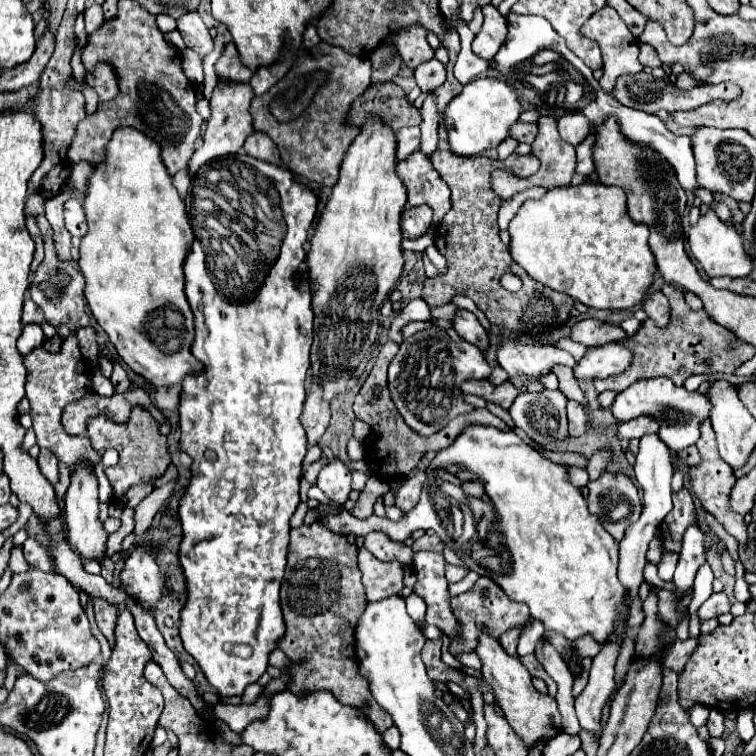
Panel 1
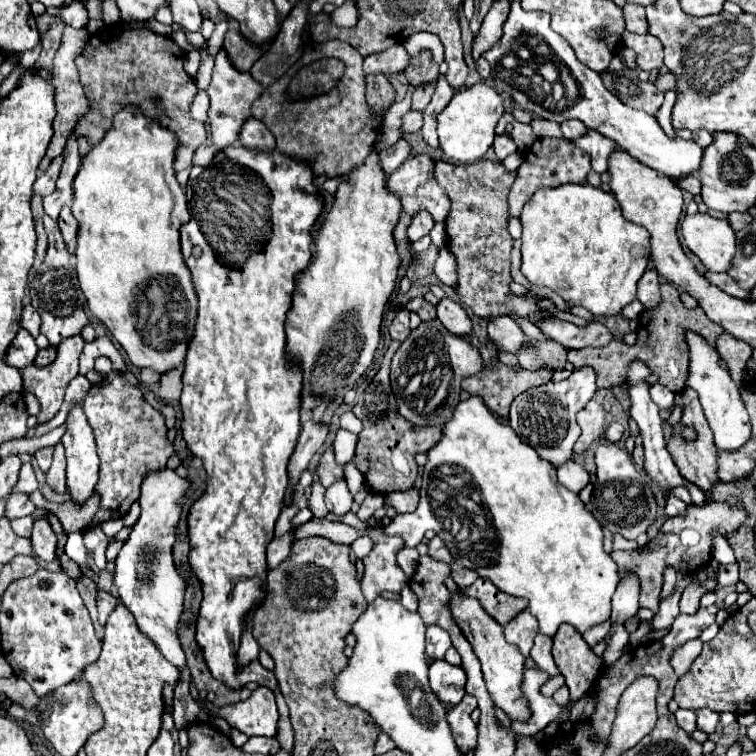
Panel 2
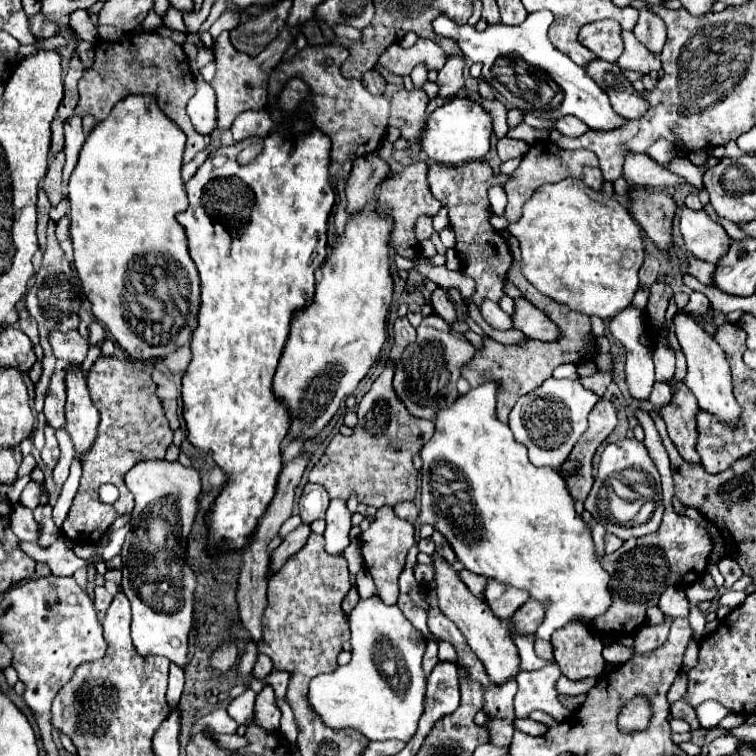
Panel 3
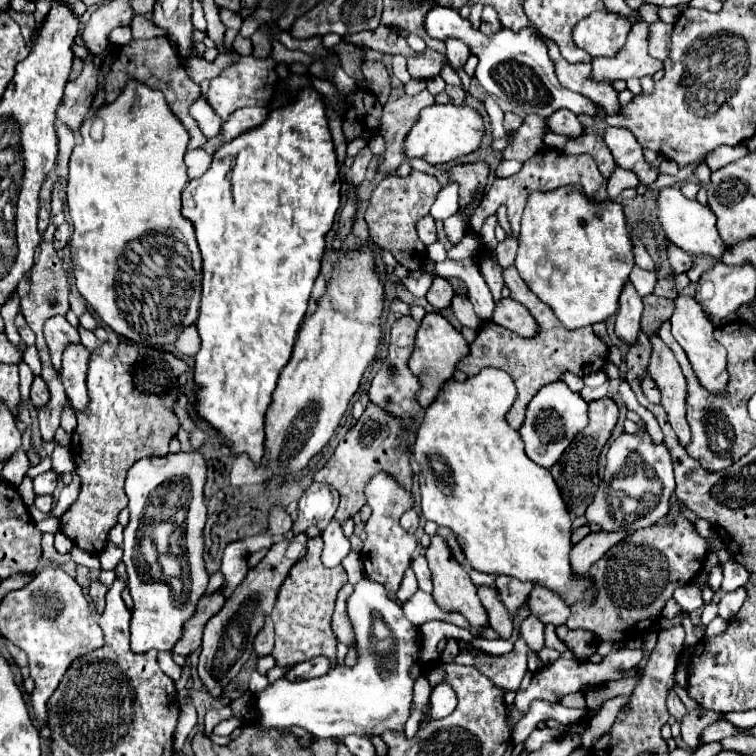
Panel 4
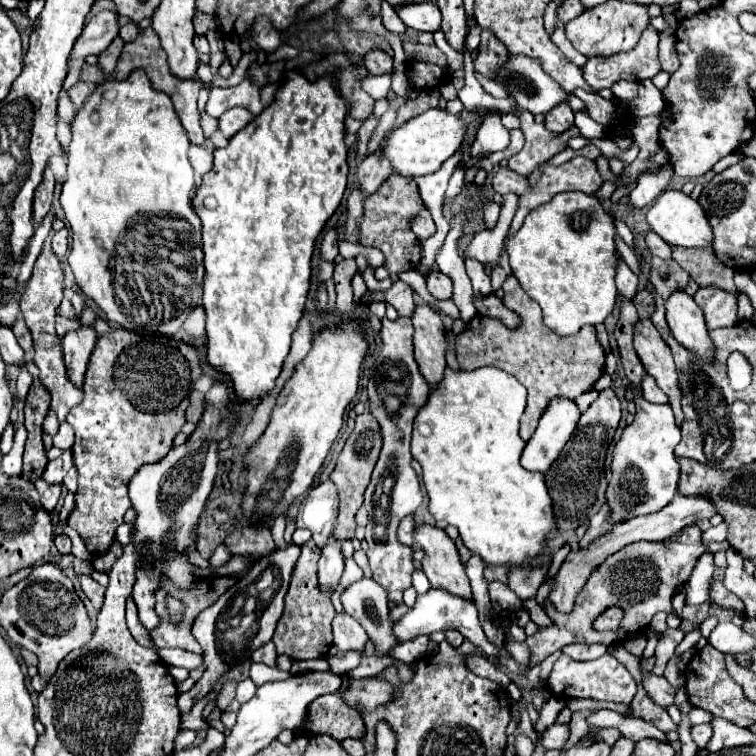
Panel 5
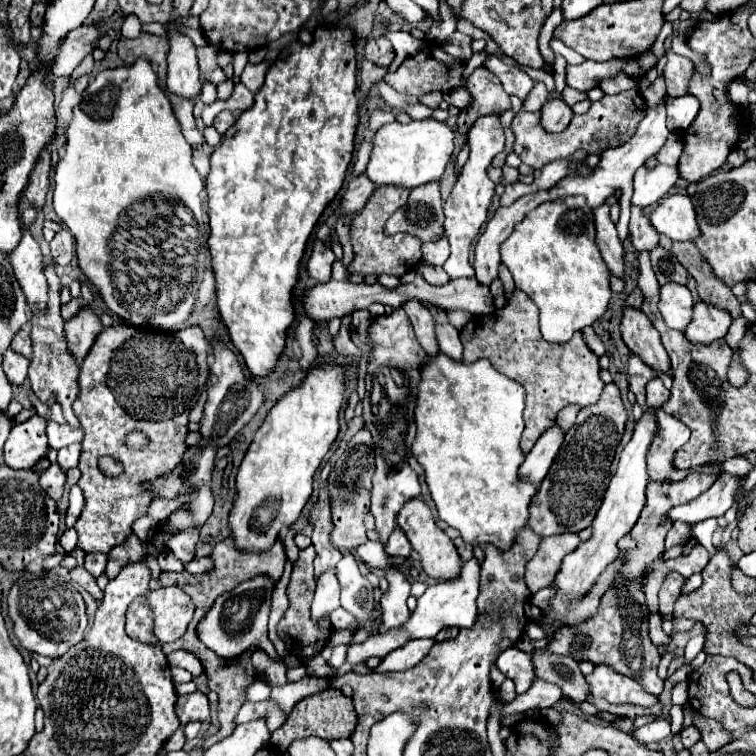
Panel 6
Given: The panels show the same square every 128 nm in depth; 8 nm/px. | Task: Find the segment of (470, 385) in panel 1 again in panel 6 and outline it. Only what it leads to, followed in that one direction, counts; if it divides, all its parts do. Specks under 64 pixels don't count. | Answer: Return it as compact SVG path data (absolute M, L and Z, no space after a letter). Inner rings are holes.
M514 290L514 294L508 298L508 304L502 310L496 310L488 316L472 316L472 320L462 328L460 338L464 344L464 362L488 358L498 372L526 388L526 430L520 442L524 454L528 454L534 448L536 440L548 428L552 428L556 414L564 406L592 406L602 394L604 382L598 378L598 356L590 352L590 348L584 344L582 334L576 332L572 340L564 344L546 342L538 330L536 304L520 290Z

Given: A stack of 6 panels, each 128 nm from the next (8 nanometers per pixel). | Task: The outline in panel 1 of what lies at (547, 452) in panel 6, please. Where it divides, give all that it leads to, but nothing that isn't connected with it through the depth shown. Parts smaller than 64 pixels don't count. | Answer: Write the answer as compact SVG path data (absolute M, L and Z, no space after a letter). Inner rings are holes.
M616 342L590 348L584 358L574 366L574 378L578 382L592 382L596 378L608 378L628 368L632 352ZM562 390L522 392L510 406L510 416L518 430L522 430L530 442L546 446L550 442L564 442L568 438L566 418L568 398Z

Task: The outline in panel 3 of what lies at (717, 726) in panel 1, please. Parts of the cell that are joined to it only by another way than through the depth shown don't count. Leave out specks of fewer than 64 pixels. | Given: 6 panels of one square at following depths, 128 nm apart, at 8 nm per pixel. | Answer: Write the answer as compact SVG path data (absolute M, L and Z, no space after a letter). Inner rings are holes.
M678 700L678 702L670 704L670 714L672 714L672 718L682 718L682 720L686 720L694 730L700 728L700 724L698 724L698 720L696 720L694 708L692 708L688 702L684 702L684 700Z

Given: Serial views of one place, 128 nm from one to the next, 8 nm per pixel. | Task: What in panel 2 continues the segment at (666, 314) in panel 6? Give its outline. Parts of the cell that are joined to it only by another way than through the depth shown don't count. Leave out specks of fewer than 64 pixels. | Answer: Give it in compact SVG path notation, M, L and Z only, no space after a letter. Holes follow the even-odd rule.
M686 332L686 344L690 350L690 372L686 378L686 388L692 388L700 396L700 404L708 418L708 424L714 432L714 442L718 450L736 450L750 438L750 418L744 402L740 400L740 392L732 382L726 368L720 366L720 354L714 346L706 342L698 332Z

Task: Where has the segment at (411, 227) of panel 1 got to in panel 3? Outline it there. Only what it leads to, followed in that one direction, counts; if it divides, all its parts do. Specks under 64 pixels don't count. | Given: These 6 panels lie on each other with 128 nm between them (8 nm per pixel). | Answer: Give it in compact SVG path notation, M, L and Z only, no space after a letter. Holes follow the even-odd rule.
M420 216L418 218L418 222L416 222L416 238L418 238L418 242L422 242L422 240L428 240L430 236L432 236L432 232L434 232L434 228L432 228L432 218L430 216Z

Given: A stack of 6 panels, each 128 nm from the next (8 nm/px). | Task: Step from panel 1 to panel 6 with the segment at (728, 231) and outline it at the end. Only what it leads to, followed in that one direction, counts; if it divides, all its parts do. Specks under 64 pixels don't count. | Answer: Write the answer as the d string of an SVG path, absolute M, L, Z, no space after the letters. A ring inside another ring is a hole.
M684 194L662 198L650 212L650 222L660 234L666 234L670 240L686 242L694 240L700 234L692 200Z

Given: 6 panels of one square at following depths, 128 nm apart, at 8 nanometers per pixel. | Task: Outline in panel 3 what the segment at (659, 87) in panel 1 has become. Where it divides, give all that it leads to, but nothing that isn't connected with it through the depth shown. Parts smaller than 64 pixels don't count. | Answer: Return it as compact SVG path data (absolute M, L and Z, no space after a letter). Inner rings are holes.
M596 58L590 64L586 64L584 70L608 94L612 108L616 108L620 116L640 118L646 112L646 102L640 98L640 92L632 88L632 84L622 76L616 64Z

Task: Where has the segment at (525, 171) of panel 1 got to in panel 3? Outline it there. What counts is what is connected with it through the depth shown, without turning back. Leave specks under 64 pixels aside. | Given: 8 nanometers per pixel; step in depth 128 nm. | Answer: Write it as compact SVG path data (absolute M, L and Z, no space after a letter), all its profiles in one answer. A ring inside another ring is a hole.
M484 160L476 162L466 162L458 166L444 166L444 164L432 164L428 170L428 184L432 194L448 206L450 214L450 226L456 234L456 250L462 260L462 270L474 278L476 282L476 292L472 296L474 304L482 304L484 298L490 298L492 302L498 302L504 296L504 282L506 282L506 272L512 264L510 250L506 242L496 242L500 238L494 228L488 222L488 188L492 184L502 186L504 180L496 180L492 168Z

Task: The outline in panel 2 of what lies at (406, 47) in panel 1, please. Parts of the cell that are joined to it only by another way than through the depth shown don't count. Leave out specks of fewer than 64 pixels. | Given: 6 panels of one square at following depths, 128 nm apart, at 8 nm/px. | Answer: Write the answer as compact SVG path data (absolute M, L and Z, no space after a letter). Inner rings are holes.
M422 52L422 56L410 58L410 66L404 70L408 82L412 86L420 86L420 84L432 84L438 80L440 72L438 72L438 64L430 62L430 52Z

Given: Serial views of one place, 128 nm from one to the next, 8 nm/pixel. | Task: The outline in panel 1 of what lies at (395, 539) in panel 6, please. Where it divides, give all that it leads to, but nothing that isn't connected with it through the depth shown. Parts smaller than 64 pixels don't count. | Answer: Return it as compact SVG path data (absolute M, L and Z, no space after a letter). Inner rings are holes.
M418 472L416 476L408 478L400 488L394 490L394 496L396 496L396 506L402 510L402 512L410 512L418 500L420 500L420 488L422 488L422 482L424 482L426 474L424 472Z

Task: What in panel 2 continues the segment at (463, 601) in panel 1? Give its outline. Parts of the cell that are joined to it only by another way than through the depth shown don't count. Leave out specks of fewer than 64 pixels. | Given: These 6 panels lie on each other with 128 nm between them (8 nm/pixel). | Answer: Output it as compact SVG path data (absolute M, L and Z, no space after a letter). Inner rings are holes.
M478 578L472 586L464 588L462 590L466 596L472 596L472 598L478 598L482 608L498 622L498 624L508 624L518 612L526 610L528 608L528 600L524 598L516 598L516 596L510 596L506 592L500 592L490 580L484 580L484 578Z

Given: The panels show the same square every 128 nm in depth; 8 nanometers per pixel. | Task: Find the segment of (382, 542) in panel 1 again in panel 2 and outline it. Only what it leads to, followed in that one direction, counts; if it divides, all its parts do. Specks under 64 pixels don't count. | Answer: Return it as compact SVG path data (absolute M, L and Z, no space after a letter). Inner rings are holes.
M360 536L360 538L358 538L350 548L352 548L356 560L362 560L362 558L370 552L370 548L372 548L372 540L370 540L368 536ZM402 548L398 552L398 560L400 560L400 568L406 572L406 576L412 576L416 572L416 564L418 564L418 550L414 548Z

